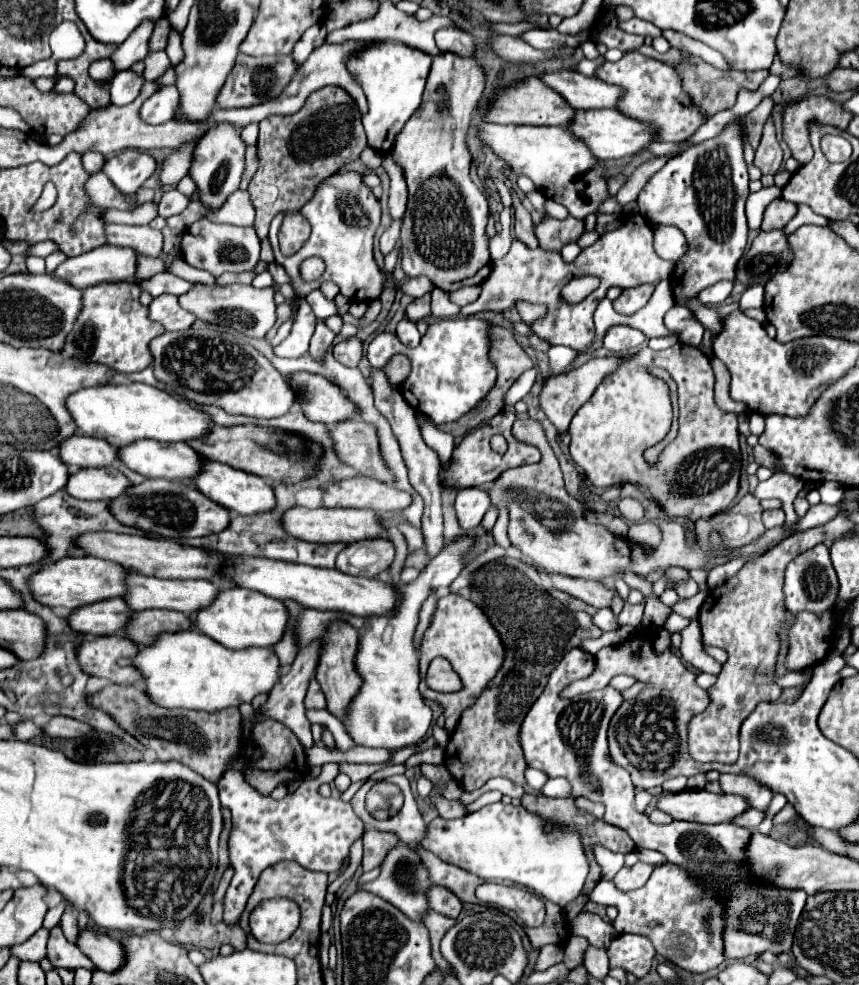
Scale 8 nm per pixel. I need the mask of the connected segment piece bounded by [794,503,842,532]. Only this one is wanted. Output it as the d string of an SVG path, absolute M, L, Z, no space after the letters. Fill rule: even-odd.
M819 503L810 506L810 510L806 512L804 518L798 520L794 532L802 532L802 530L808 530L808 528L814 528L814 526L820 526L820 524L830 522L840 508L842 508L842 504L838 504L838 506L828 506L828 504Z

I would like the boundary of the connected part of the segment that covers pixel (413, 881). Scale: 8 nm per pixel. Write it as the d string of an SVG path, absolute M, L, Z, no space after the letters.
M400 844L396 846L384 860L384 864L380 866L382 872L380 876L374 880L374 882L366 882L360 886L360 890L368 890L384 900L388 900L390 904L394 904L400 912L404 912L408 918L420 922L420 916L422 912L428 910L428 900L426 900L426 890L432 886L432 882L428 880L428 870L424 868L424 864L420 862L418 854L406 846L406 844Z

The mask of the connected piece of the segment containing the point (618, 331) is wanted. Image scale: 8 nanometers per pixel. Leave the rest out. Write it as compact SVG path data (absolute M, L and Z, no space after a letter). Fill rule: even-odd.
M614 326L604 338L604 348L624 354L624 352L640 348L644 342L646 342L646 336L640 330L634 330L628 326Z

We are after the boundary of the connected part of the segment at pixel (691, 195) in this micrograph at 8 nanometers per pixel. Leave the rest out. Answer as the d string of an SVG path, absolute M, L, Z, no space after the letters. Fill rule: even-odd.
M734 122L718 136L690 146L674 156L638 196L640 214L648 222L678 226L688 242L688 252L676 262L670 286L674 300L686 304L704 288L720 280L734 280L736 264L748 242L744 202L748 196L748 170L744 162L744 132Z

